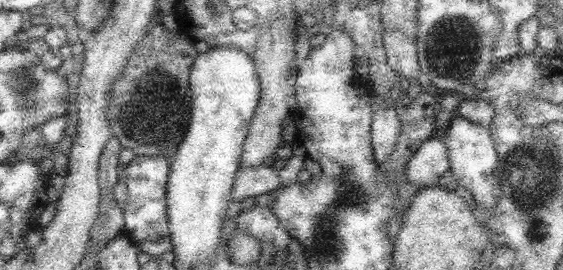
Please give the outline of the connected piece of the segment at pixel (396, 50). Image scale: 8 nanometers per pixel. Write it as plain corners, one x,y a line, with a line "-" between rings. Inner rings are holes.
392,32
384,36
384,49
387,64
399,75
399,79
405,83
418,81
422,72
418,63
416,43
411,42
401,32

